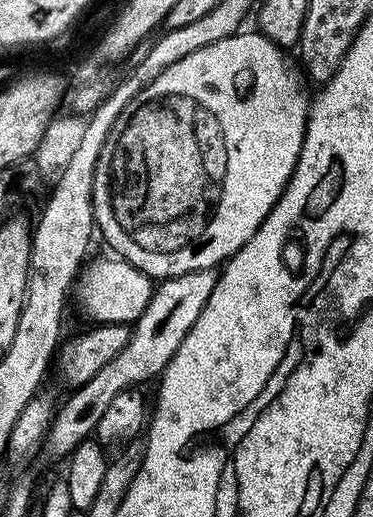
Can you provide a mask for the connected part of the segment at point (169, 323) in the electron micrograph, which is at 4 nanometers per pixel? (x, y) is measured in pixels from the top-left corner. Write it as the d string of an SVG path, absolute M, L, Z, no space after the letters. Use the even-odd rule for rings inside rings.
M202 269L199 273L185 273L179 277L167 277L155 288L148 307L144 307L144 315L133 322L130 338L120 351L88 383L77 386L66 402L61 402L54 414L54 422L46 432L46 441L42 445L41 456L67 458L82 441L87 440L97 430L104 411L112 404L112 399L120 395L120 391L131 387L145 386L145 381L161 378L168 367L172 355L184 343L184 335L192 331L192 323L200 319L200 311L204 311L204 303L208 303L208 295L212 295L212 287L216 287L219 270Z

